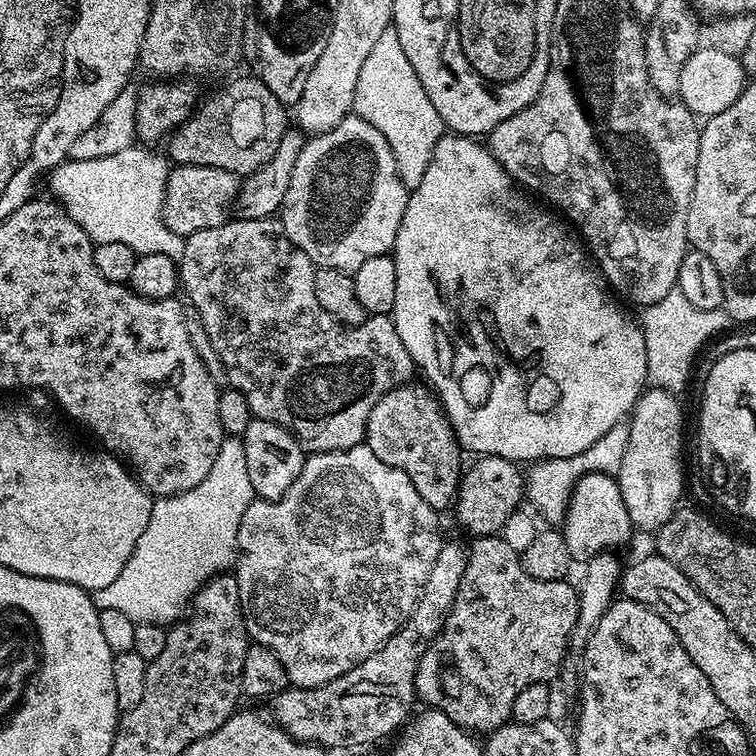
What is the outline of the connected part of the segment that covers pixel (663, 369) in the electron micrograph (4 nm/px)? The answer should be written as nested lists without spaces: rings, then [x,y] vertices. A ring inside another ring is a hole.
[[[674,290],[666,294],[666,298],[647,305],[643,312],[642,327],[646,338],[648,384],[654,388],[668,389],[673,394],[680,394],[684,387],[689,387],[692,365],[701,355],[700,347],[719,337],[725,331],[723,328],[730,324],[730,317],[723,308],[698,310],[698,306],[692,305],[686,294],[679,290]]]

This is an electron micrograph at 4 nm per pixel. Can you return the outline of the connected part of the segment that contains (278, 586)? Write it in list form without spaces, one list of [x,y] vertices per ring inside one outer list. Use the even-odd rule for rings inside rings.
[[[367,443],[355,444],[352,448],[337,452],[309,455],[304,461],[302,474],[298,474],[294,486],[290,486],[290,490],[286,490],[282,498],[253,499],[246,514],[242,514],[236,543],[238,555],[234,561],[234,575],[238,582],[240,609],[249,637],[255,643],[266,646],[274,650],[274,654],[278,654],[278,662],[282,662],[289,681],[297,688],[317,688],[346,674],[346,670],[354,670],[354,666],[366,662],[370,654],[377,652],[404,625],[418,598],[423,594],[426,578],[430,578],[430,566],[434,566],[442,543],[440,520],[436,516],[439,516],[437,509],[422,502],[422,494],[414,490],[414,482],[410,482],[408,475],[394,466],[386,466],[386,462],[382,462],[382,458],[378,458],[378,454],[374,454],[374,450],[370,450]]]

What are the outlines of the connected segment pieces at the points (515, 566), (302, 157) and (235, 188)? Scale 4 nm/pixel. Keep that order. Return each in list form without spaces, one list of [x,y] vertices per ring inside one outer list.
[[[500,534],[477,536],[471,541],[473,544],[467,545],[468,557],[466,558],[466,570],[462,574],[460,583],[460,594],[452,604],[448,617],[444,619],[442,630],[432,640],[431,646],[422,654],[416,671],[416,694],[419,703],[421,705],[424,703],[424,706],[428,708],[438,709],[442,714],[446,714],[446,718],[450,718],[450,722],[454,722],[459,728],[467,728],[473,734],[481,734],[480,732],[491,734],[495,728],[501,728],[502,725],[509,723],[514,710],[514,698],[518,698],[521,690],[526,690],[526,686],[548,684],[559,674],[560,667],[564,664],[564,655],[568,652],[568,640],[570,644],[576,630],[576,619],[580,609],[580,593],[573,585],[572,588],[568,585],[567,579],[542,582],[538,578],[530,578],[530,574],[526,574],[526,570],[522,566],[519,551],[515,547],[512,549],[503,540],[504,538]]]
[[[349,114],[342,122],[338,122],[338,126],[334,126],[334,130],[305,139],[302,154],[298,154],[298,163],[294,166],[294,175],[290,177],[290,190],[286,190],[284,207],[280,209],[278,216],[284,221],[284,233],[292,239],[294,246],[298,246],[312,259],[313,264],[321,268],[333,268],[354,274],[358,270],[358,266],[362,266],[362,262],[367,262],[370,258],[389,255],[395,249],[398,226],[402,226],[402,214],[406,214],[409,195],[409,189],[405,188],[404,183],[398,178],[398,166],[394,162],[390,142],[386,142],[384,135],[378,130],[374,130],[374,126],[370,126],[370,122],[366,122],[361,116]]]
[[[182,164],[168,173],[164,195],[164,221],[174,234],[187,238],[198,230],[213,228],[229,219],[240,194],[241,177],[214,166]]]

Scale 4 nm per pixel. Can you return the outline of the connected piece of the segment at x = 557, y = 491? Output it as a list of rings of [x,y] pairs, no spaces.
[[[621,422],[610,426],[610,430],[606,430],[606,434],[602,434],[602,438],[598,438],[598,442],[594,442],[594,446],[590,446],[590,450],[586,450],[582,454],[574,454],[570,458],[535,461],[529,467],[532,469],[526,472],[527,503],[532,503],[552,523],[549,525],[559,525],[567,514],[571,494],[575,490],[580,477],[589,472],[619,473],[622,466],[622,454],[626,454],[627,441],[628,425]]]

